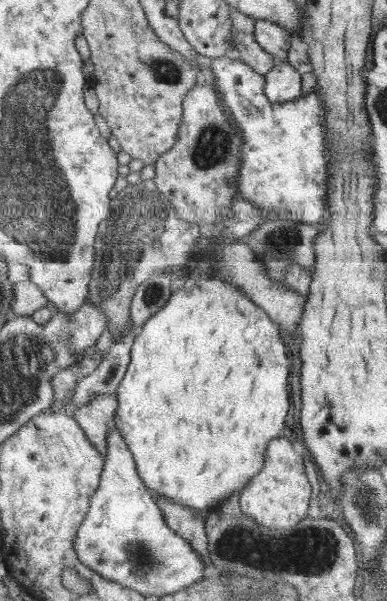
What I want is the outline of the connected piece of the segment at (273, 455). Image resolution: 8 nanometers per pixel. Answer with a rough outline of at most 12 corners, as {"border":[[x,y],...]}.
{"border":[[278,437],[240,493],[260,526],[294,529],[314,489],[300,447]]}

